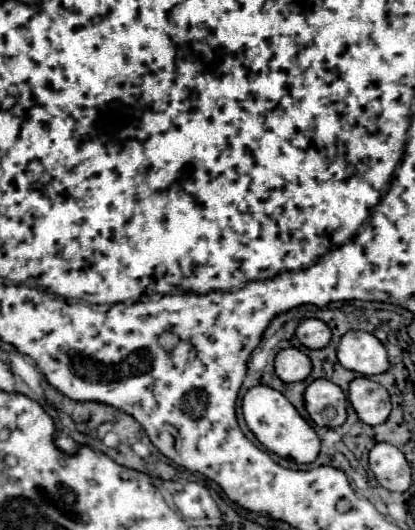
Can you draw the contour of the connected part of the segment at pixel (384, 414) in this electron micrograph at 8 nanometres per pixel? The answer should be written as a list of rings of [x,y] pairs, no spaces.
[[[355,377],[349,383],[347,397],[357,417],[367,425],[379,425],[389,417],[389,411],[391,411],[389,393],[379,383],[367,377]]]

